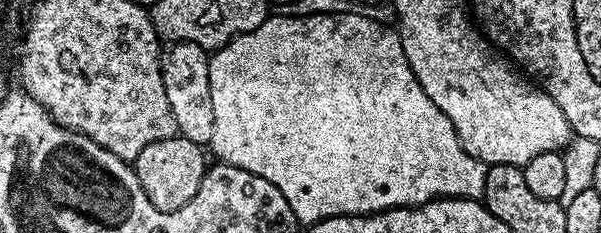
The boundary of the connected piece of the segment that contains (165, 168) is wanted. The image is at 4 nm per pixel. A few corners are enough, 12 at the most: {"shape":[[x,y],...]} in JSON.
{"shape":[[156,140],[132,163],[160,212],[184,208],[208,169],[203,147]]}

